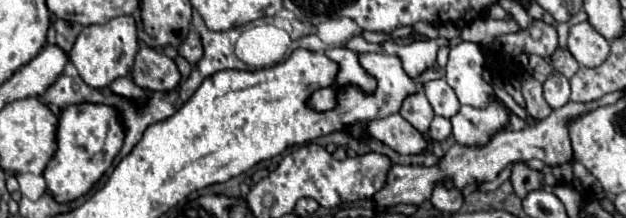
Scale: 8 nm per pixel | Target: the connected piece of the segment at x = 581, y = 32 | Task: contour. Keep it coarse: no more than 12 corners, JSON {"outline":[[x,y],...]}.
{"outline":[[589,22],[569,28],[569,52],[587,68],[601,66],[609,42]]}

